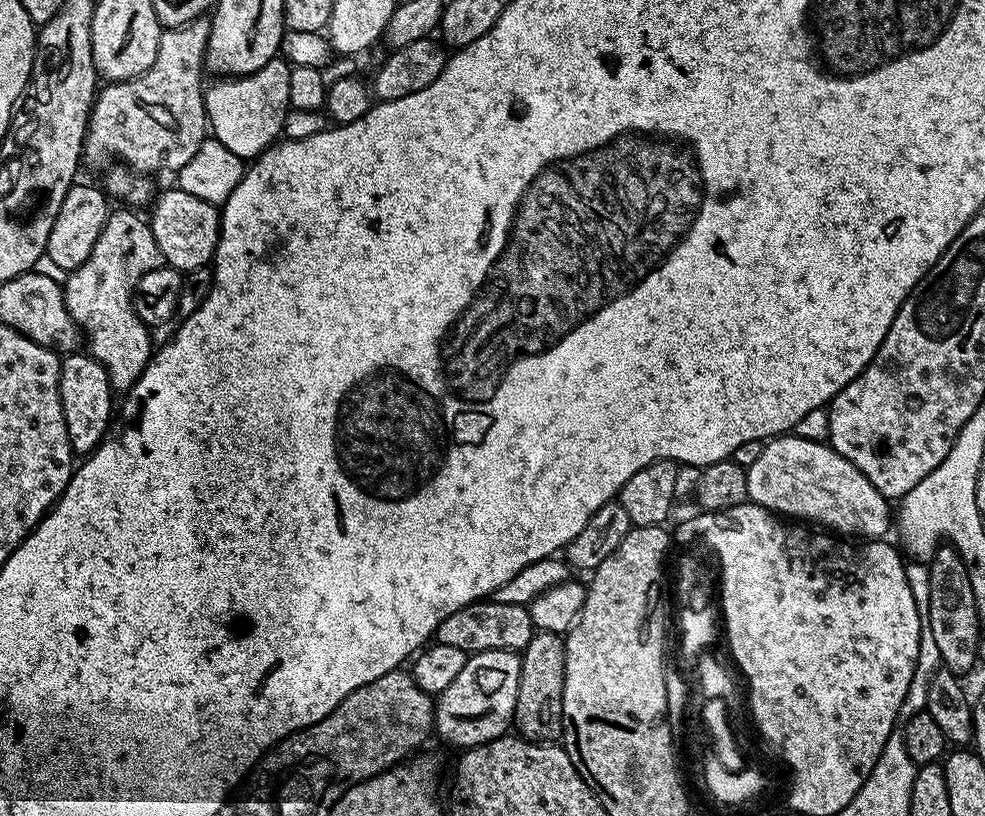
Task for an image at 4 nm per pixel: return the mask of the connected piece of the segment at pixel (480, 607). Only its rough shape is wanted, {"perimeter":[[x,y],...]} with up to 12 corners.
{"perimeter":[[485,598],[436,627],[438,644],[469,654],[521,653],[527,607]]}

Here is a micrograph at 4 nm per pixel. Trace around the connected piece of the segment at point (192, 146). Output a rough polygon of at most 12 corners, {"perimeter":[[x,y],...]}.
{"perimeter":[[211,23],[164,28],[158,58],[97,91],[82,156],[175,173],[209,127]]}

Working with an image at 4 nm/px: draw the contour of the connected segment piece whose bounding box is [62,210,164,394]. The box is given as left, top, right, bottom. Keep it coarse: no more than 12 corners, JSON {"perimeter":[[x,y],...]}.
{"perimeter":[[109,211],[62,284],[86,351],[127,393],[154,351],[132,305],[164,264],[149,221]]}

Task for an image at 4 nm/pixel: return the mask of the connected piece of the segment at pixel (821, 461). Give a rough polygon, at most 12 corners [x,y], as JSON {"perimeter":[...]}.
{"perimeter":[[781,434],[749,501],[836,534],[884,538],[888,497],[827,442]]}

